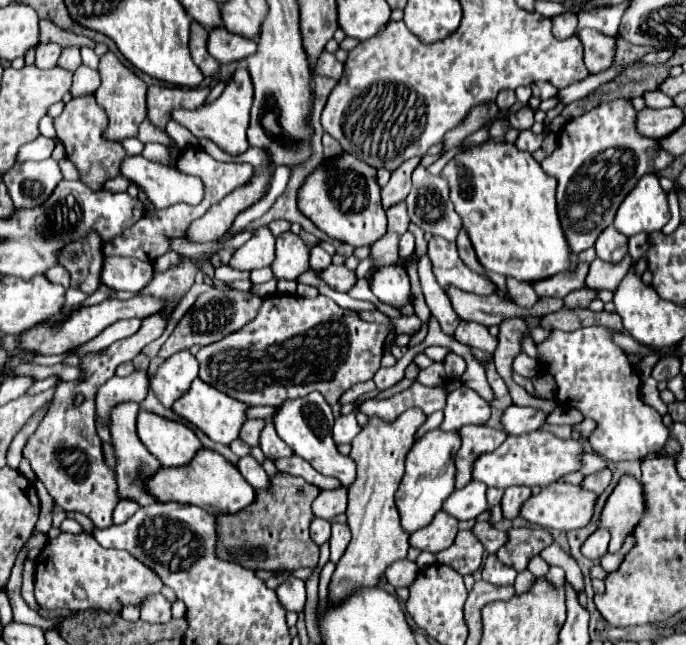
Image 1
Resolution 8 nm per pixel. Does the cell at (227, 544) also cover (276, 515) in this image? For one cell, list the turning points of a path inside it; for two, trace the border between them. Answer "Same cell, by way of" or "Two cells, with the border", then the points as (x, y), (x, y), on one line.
Same cell, by way of (251, 528)

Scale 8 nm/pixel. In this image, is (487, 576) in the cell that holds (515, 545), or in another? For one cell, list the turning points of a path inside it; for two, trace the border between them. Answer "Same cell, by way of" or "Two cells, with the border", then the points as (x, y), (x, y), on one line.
Two cells, with the border (495, 553), (496, 558), (502, 564), (511, 566), (519, 573)

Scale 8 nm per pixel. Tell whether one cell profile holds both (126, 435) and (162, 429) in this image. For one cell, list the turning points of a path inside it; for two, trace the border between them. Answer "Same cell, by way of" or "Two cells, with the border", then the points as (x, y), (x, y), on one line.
Two cells, with the border (139, 409), (136, 422), (139, 439), (142, 440), (144, 446), (158, 460), (161, 460), (162, 467)

